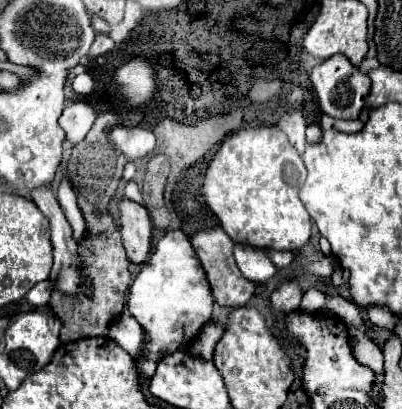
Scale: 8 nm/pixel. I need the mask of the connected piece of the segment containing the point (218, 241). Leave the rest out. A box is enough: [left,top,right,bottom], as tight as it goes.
[192,230,256,306]

